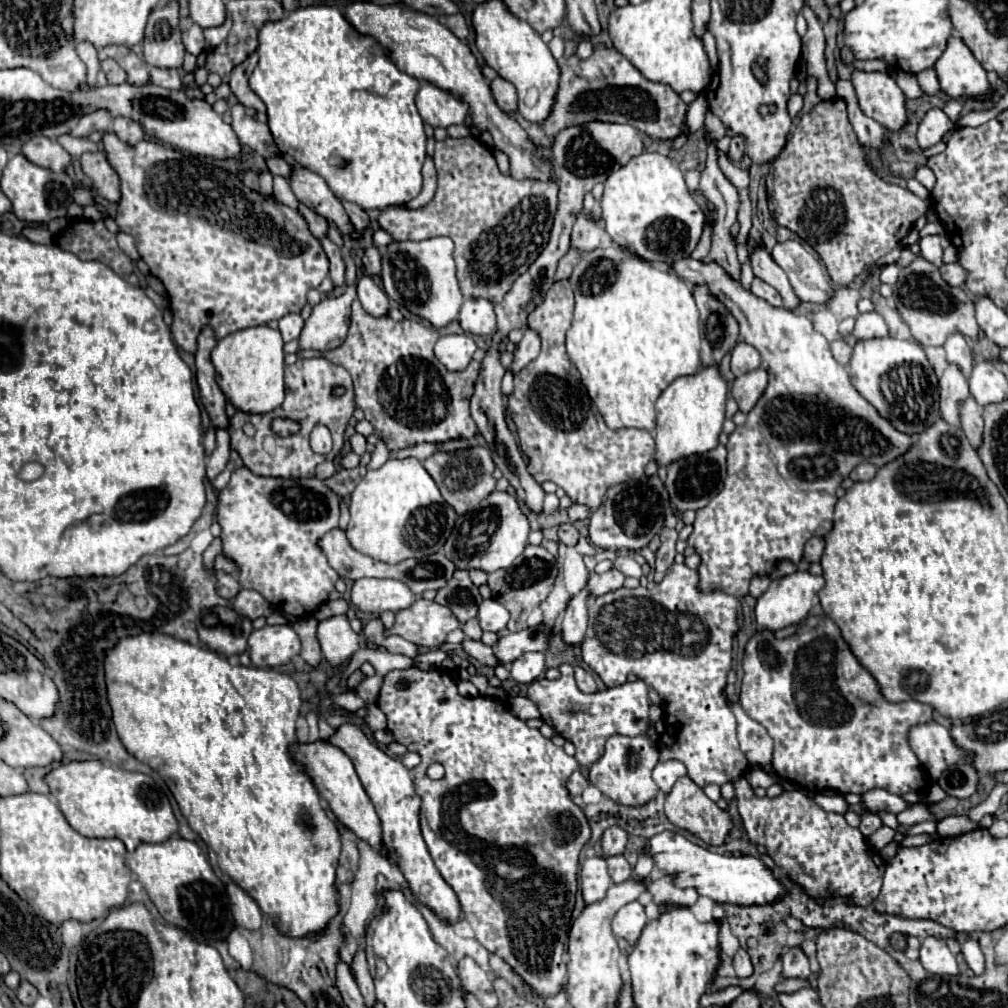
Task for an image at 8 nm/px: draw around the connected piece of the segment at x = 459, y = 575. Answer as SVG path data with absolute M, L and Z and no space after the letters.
M456 571L446 587L436 591L434 601L448 607L460 623L466 623L468 619L476 617L482 597L478 593L478 587L470 581L468 571Z

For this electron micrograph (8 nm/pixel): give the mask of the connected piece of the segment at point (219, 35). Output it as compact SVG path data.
M228 17L228 19L224 21L224 25L214 27L214 29L206 29L206 31L204 31L204 37L206 37L206 49L210 51L210 49L218 47L218 45L226 39L230 27L232 27L232 21L230 21L230 17Z

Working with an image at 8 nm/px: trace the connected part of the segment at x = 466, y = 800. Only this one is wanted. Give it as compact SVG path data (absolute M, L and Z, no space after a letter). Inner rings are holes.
M410 667L410 669L394 669L384 677L384 685L380 689L378 701L376 705L382 709L382 713L388 719L388 731L392 733L394 741L398 741L400 745L404 745L408 751L414 751L420 755L420 765L416 765L412 769L414 775L414 785L416 785L416 793L422 799L422 807L420 807L420 827L422 827L422 835L424 841L428 845L428 851L440 871L440 875L444 877L444 881L456 891L464 917L468 919L468 923L472 925L476 939L494 955L502 957L520 977L522 981L532 989L532 995L536 997L552 997L558 995L566 983L566 963L562 961L562 955L566 953L566 945L568 945L568 931L570 931L570 915L574 909L574 895L576 895L576 873L578 873L578 855L582 851L582 847L588 843L590 839L590 827L588 821L584 817L584 811L570 799L564 783L568 781L570 773L578 769L578 763L574 761L574 757L566 755L562 747L554 745L550 739L546 739L538 729L528 727L520 717L512 715L506 705L502 701L496 699L488 699L488 697L462 697L456 689L456 681L438 669L418 669L418 667ZM400 679L408 681L408 689L398 689L396 683ZM432 763L440 763L444 767L444 777L438 781L432 781L426 775L426 769Z

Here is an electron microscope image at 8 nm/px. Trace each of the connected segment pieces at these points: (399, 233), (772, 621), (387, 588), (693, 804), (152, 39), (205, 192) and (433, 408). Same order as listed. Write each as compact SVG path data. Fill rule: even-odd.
M446 139L436 141L434 165L438 177L438 189L434 199L416 211L402 207L388 207L380 213L380 229L390 233L394 241L424 241L430 237L446 235L454 241L454 261L456 261L456 277L460 283L460 291L468 299L488 299L492 303L502 301L510 285L536 261L540 251L546 247L556 203L558 203L558 185L556 181L514 181L510 175L502 175L498 171L494 155L484 149L478 139Z
M796 571L788 577L772 581L768 591L756 603L756 621L758 621L758 625L768 629L768 631L778 631L778 629L802 623L806 619L810 607L812 607L812 599L816 597L816 593L822 587L824 587L824 579L816 577L816 575L810 575L808 571Z
M358 579L352 585L352 605L362 613L402 611L414 603L414 593L394 579Z
M680 777L674 783L674 789L668 793L666 797L666 805L664 805L664 813L668 817L668 821L672 825L676 825L678 829L686 829L692 835L696 835L698 839L702 839L706 845L722 845L728 837L728 833L732 831L732 819L730 813L720 809L714 801L710 801L702 787L698 787L690 777Z
M172 1L164 7L156 7L146 25L144 59L154 67L182 67L184 45L178 27L178 3Z
M106 131L102 135L102 147L104 147L104 153L112 165L112 169L118 173L120 177L120 187L122 187L122 199L118 203L118 215L116 215L116 223L118 227L124 231L124 233L130 233L136 241L136 249L140 253L140 257L144 259L144 263L150 267L150 273L154 277L158 277L166 291L168 291L168 301L170 301L170 309L172 309L172 315L174 315L174 323L172 323L172 335L174 335L174 343L178 347L182 347L184 351L188 353L194 353L196 351L196 337L202 329L202 325L212 325L214 331L216 331L216 337L222 339L234 331L240 331L240 329L246 329L246 327L256 327L256 325L264 325L272 319L280 319L284 317L286 313L300 313L302 307L306 305L306 293L310 289L316 289L324 277L328 277L328 259L326 259L326 253L320 245L320 241L316 237L312 237L312 233L308 231L308 225L304 221L302 215L298 215L298 211L286 207L286 205L280 205L276 203L272 197L264 197L256 191L250 191L236 175L220 169L220 167L212 167L212 165L206 165L206 163L200 163L194 155L190 153L184 153L184 151L178 151L174 147L168 147L168 145L162 145L162 143L156 143L156 141L138 141L136 145L128 145L124 141L120 141L114 133Z
M358 299L352 301L350 315L350 331L346 341L326 353L300 353L302 357L326 357L336 365L342 365L354 379L354 403L364 411L364 417L374 425L374 433L386 443L390 451L412 447L416 443L444 443L444 441L460 441L472 439L476 435L476 425L470 417L470 397L474 393L474 381L480 371L480 363L472 361L466 371L448 371L434 357L434 343L438 341L438 331L430 325L422 325L418 321L392 321L390 317L372 317L366 313Z

